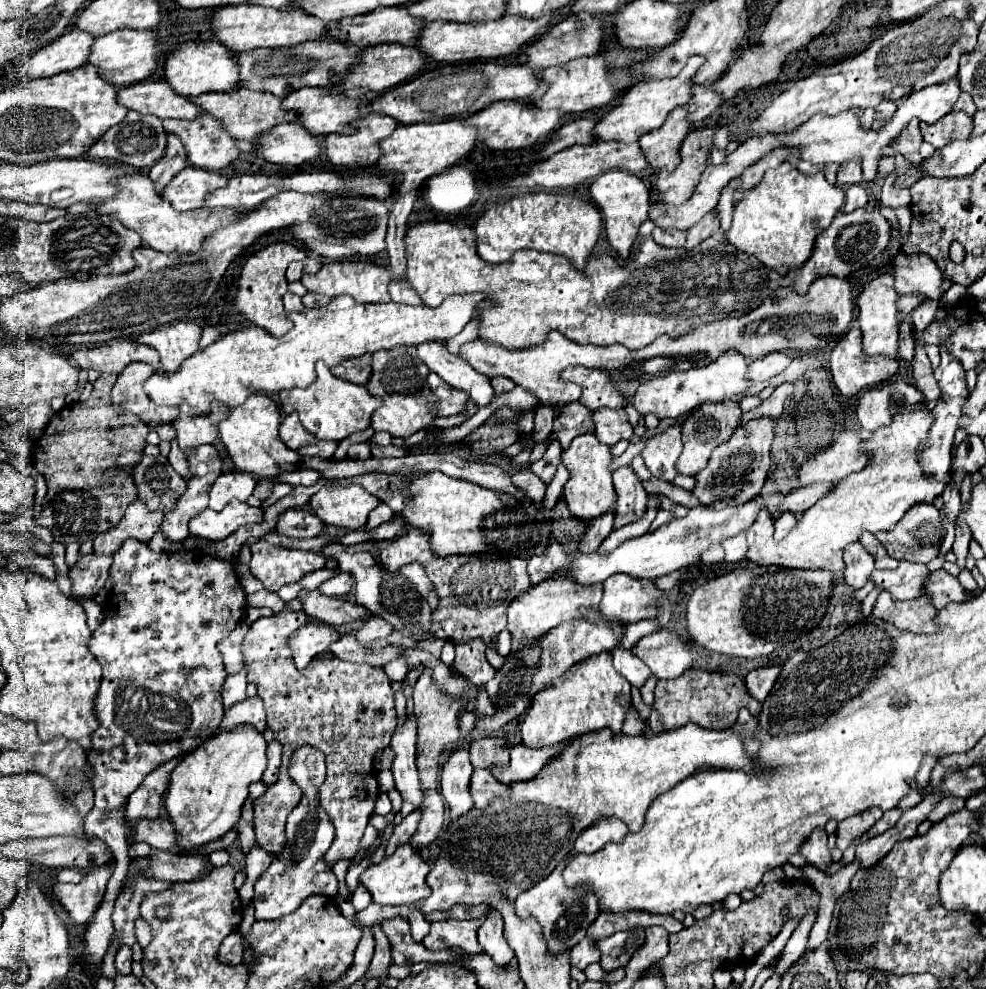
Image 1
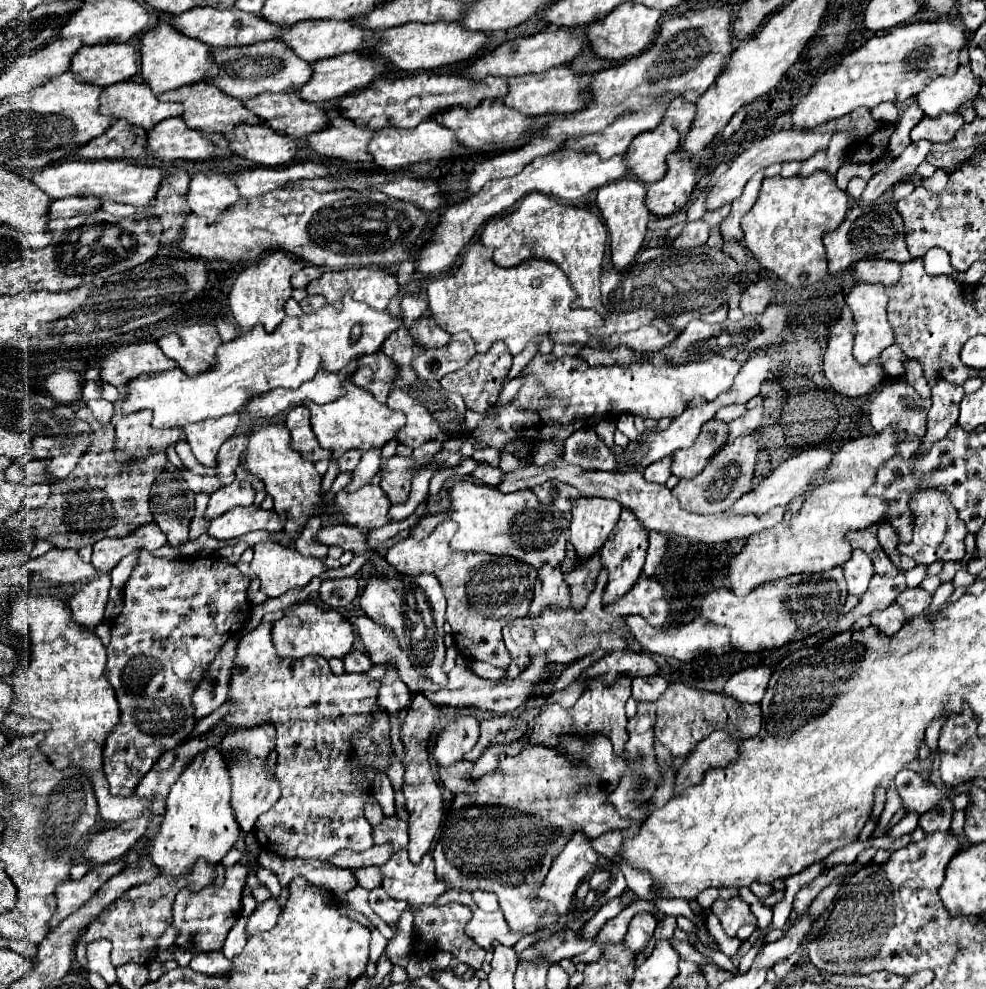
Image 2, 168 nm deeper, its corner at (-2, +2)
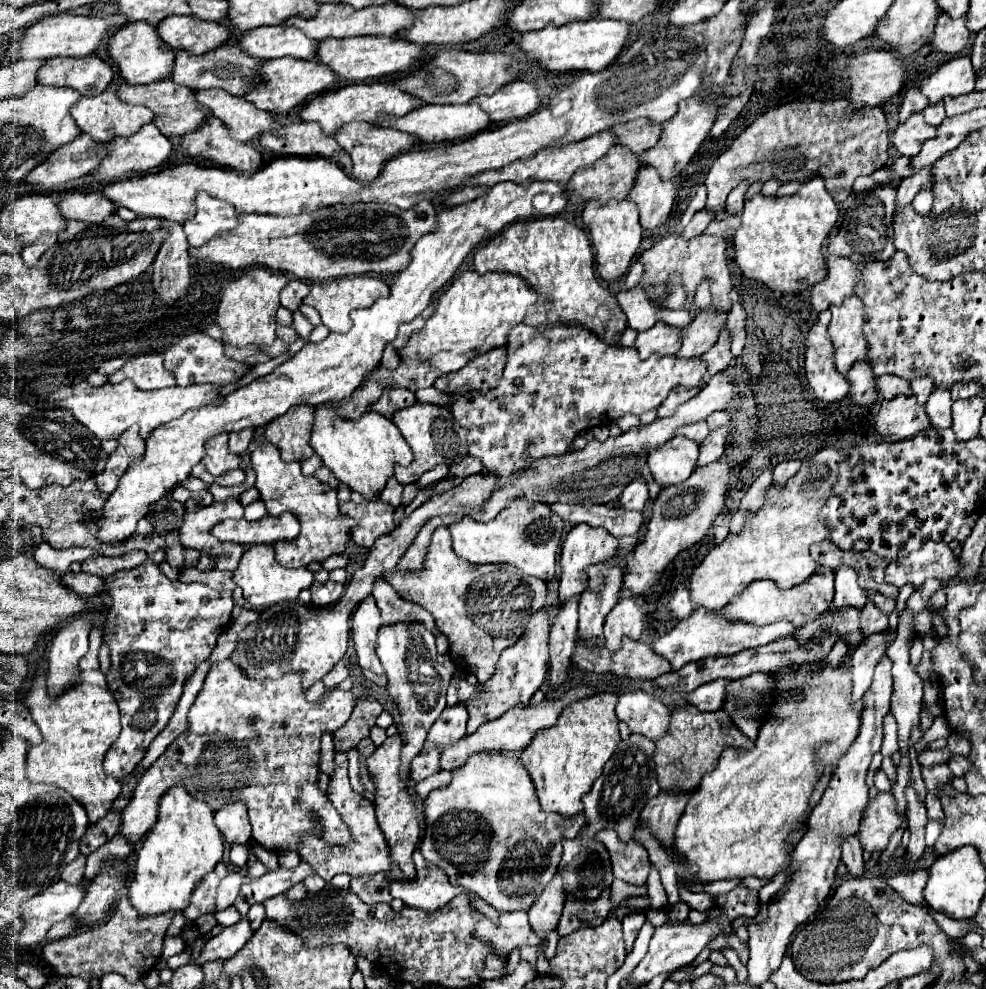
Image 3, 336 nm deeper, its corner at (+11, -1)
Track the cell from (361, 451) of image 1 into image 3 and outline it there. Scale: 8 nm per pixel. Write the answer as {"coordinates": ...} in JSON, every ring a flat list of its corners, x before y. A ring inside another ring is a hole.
{"coordinates":[[322,466,322,468,318,468,316,472,314,472,314,476,320,480,320,482,324,482,324,484,328,484,330,488,338,488,338,480,336,480,336,476,326,468,326,466]]}

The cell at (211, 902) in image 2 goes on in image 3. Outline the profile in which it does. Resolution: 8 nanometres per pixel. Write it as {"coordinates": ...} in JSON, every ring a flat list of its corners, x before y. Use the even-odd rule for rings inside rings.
{"coordinates":[[230,870,230,872,222,878,222,882,220,882,220,886,218,886,216,906,214,906,214,910,212,910,210,914,222,912,222,910,226,910,228,906,232,906,232,904,234,904,236,896,238,896,238,892,240,892,242,880,244,880,244,876,242,876,242,874,238,874,238,872,234,872,234,870]]}

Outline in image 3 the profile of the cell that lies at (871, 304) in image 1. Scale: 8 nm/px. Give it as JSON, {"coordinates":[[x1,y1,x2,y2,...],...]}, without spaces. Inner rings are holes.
{"coordinates":[[848,296,840,306,830,306,832,320,828,326,830,340,834,344,836,368,840,374,848,374,856,360,864,360,868,342,864,338,864,302,858,296]]}

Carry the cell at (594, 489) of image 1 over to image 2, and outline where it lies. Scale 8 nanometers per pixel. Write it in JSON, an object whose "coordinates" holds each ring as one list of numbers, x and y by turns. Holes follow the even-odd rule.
{"coordinates":[[581,497,571,515,571,543,577,559,585,561,585,557,601,551,607,537,615,531,619,521,619,505,617,501,601,497]]}

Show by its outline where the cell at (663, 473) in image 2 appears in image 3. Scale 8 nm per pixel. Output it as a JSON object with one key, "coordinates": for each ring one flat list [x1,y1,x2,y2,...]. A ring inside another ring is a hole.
{"coordinates":[[644,478,632,480,620,494,620,504,624,510,642,510,648,500,648,482]]}

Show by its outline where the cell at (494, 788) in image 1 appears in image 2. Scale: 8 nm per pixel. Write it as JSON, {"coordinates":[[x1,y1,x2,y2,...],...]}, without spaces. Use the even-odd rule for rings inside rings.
{"coordinates":[[457,761,457,765,449,765,449,769,441,769,439,765,439,779,445,785,445,789,449,789,451,793,463,791,465,787,469,789,469,785,473,785,469,777,465,777,465,773,471,769,469,761]]}

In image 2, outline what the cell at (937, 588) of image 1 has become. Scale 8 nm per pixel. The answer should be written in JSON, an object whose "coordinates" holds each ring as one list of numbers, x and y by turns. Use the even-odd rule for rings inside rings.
{"coordinates":[[921,587,905,589,905,593,901,593,897,603,901,605,905,617,915,617,915,615,923,613,931,605,931,595,925,593]]}

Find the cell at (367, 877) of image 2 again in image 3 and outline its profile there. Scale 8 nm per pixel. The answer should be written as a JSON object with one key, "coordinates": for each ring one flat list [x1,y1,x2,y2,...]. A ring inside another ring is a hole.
{"coordinates":[[336,754,336,770,334,770,334,776,332,776,330,786,328,786,328,798,332,800,332,804,340,812,342,820,350,828,352,840,348,844,344,844,344,846,330,846,330,844,324,844,318,836,308,836,310,838,308,844,306,844,306,840,302,840,302,848,300,848,302,860,310,862,314,866,314,872,320,874,320,877,326,883,330,883,332,876,336,876,340,872,348,872,350,876,364,876,364,874,386,872,390,868,388,842,386,842,386,838,384,838,384,834,382,834,382,830,378,826,372,802,366,800,364,796,356,794,352,790,350,782,348,782,348,758,346,758,346,754],[312,856,314,856,314,860,312,860]]}

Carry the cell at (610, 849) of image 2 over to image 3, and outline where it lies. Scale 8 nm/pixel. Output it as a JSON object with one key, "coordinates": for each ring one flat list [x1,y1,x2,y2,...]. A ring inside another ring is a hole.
{"coordinates":[[605,828,595,836,606,846,612,866,613,875,628,884,644,884,648,878,648,872,652,868,648,860,648,852,642,844,630,840,622,842,613,829]]}

